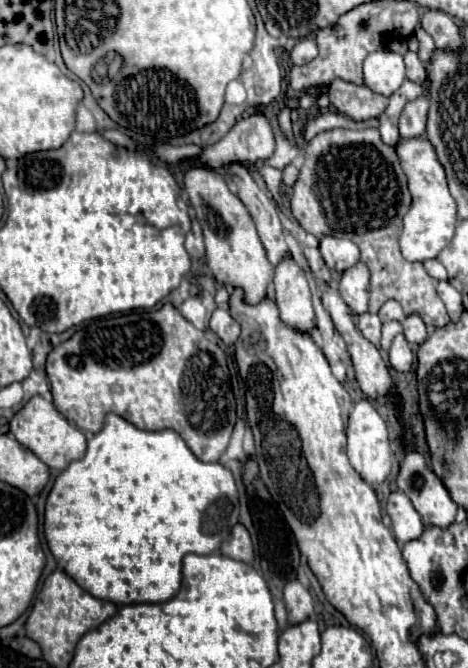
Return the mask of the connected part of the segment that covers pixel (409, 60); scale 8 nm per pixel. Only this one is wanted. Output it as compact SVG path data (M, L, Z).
M407 52L407 54L405 54L405 66L407 66L407 78L409 78L411 82L421 84L421 82L427 78L427 74L425 74L425 64L417 58L415 52Z

